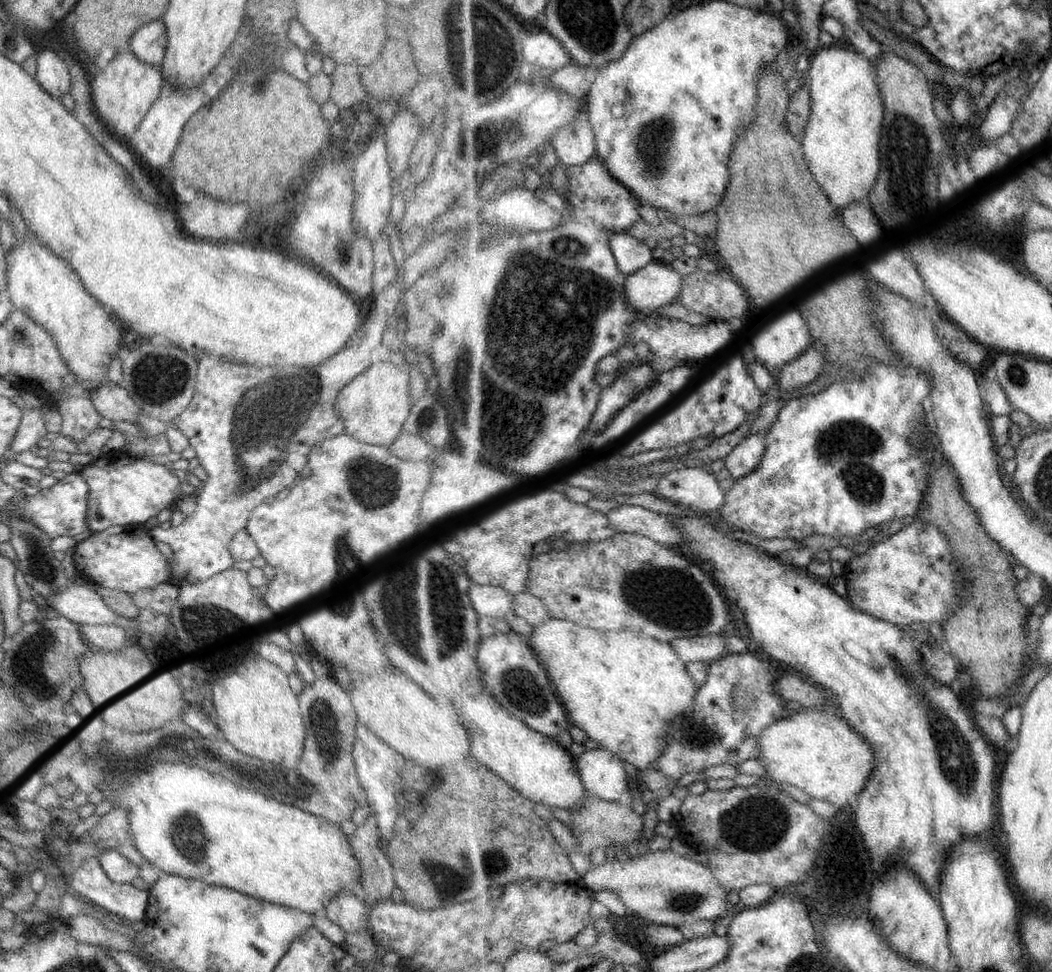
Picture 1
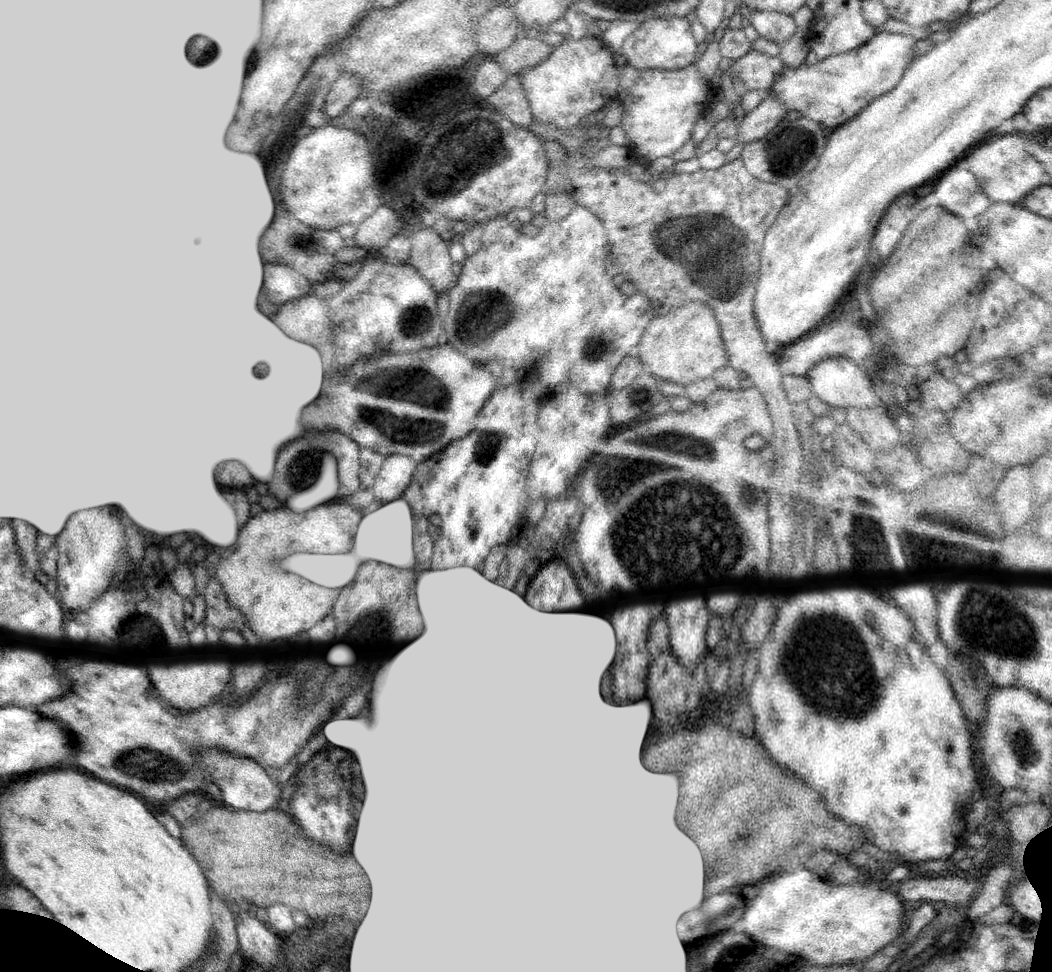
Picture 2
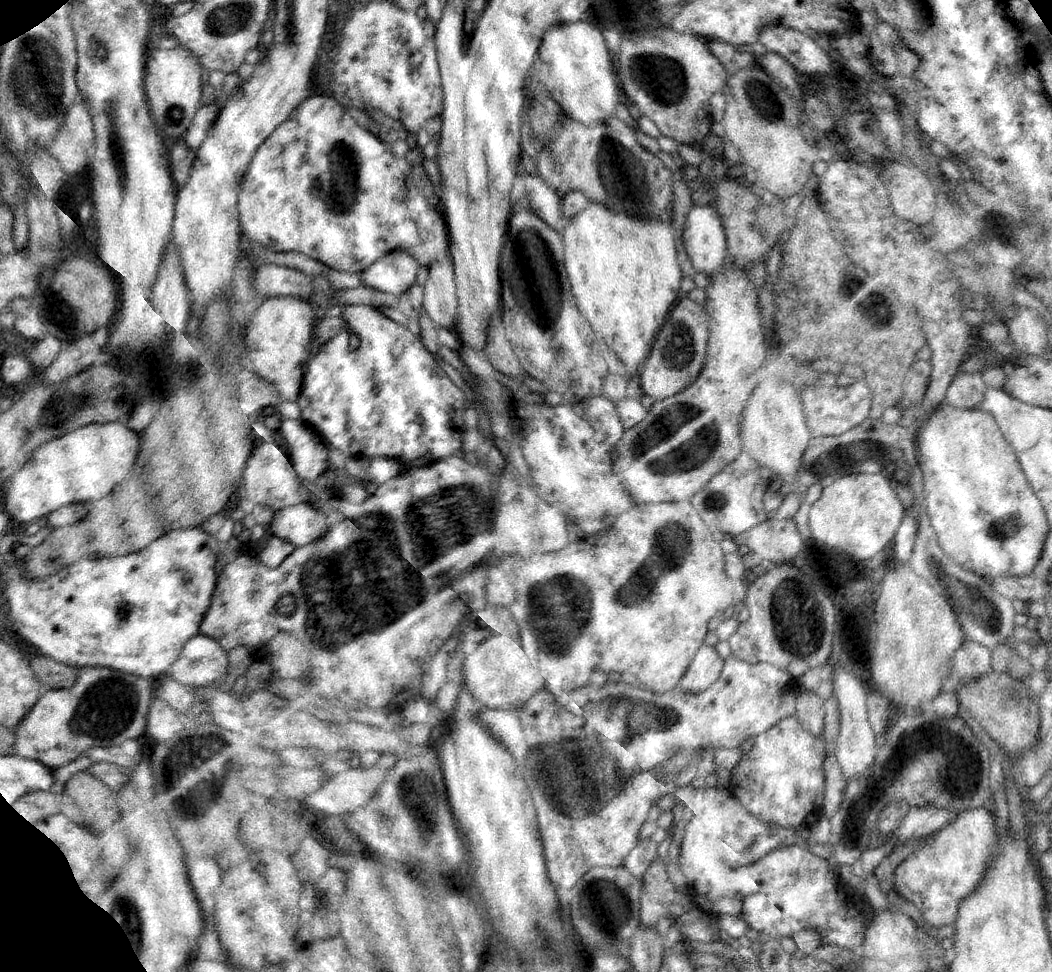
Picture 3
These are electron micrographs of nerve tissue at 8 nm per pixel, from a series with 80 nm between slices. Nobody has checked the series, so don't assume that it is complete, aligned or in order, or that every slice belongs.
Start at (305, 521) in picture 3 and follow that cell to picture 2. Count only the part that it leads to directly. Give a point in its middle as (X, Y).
(687, 622)

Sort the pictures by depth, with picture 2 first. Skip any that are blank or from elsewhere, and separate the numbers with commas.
2, 1, 3

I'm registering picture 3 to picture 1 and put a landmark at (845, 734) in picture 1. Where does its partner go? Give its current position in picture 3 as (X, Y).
(540, 45)

